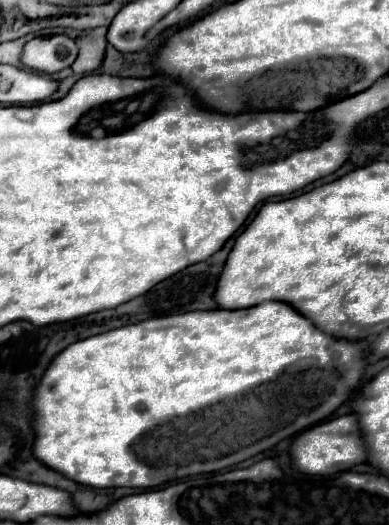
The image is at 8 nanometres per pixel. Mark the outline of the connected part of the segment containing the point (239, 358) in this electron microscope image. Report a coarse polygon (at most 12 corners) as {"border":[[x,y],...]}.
{"border":[[287,302],[79,340],[35,390],[93,488],[219,472],[327,420],[365,342]]}

